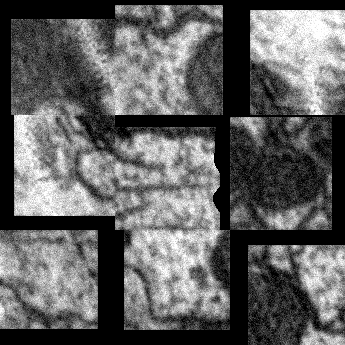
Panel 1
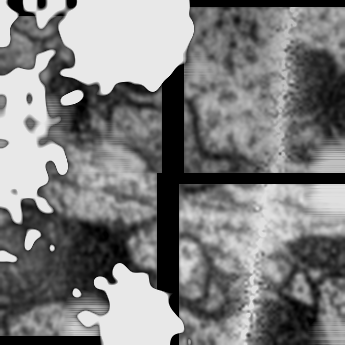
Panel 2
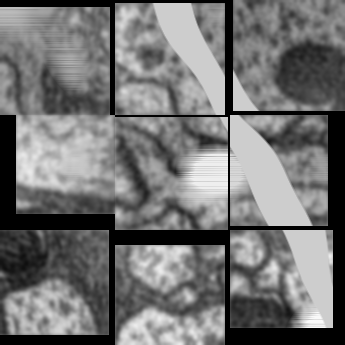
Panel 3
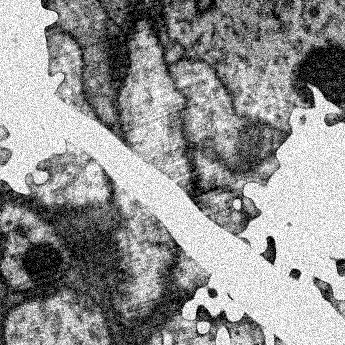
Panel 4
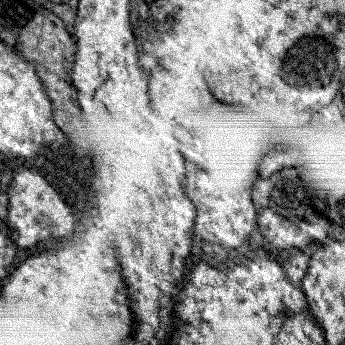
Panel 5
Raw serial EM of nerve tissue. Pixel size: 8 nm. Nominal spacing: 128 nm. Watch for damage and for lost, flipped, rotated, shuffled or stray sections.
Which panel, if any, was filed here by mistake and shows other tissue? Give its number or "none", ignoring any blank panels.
none

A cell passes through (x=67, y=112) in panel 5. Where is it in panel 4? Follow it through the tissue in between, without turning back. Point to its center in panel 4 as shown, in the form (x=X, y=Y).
(x=73, y=8)

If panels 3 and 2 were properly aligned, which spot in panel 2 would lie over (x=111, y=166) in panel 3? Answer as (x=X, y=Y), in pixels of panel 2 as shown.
(x=89, y=184)

